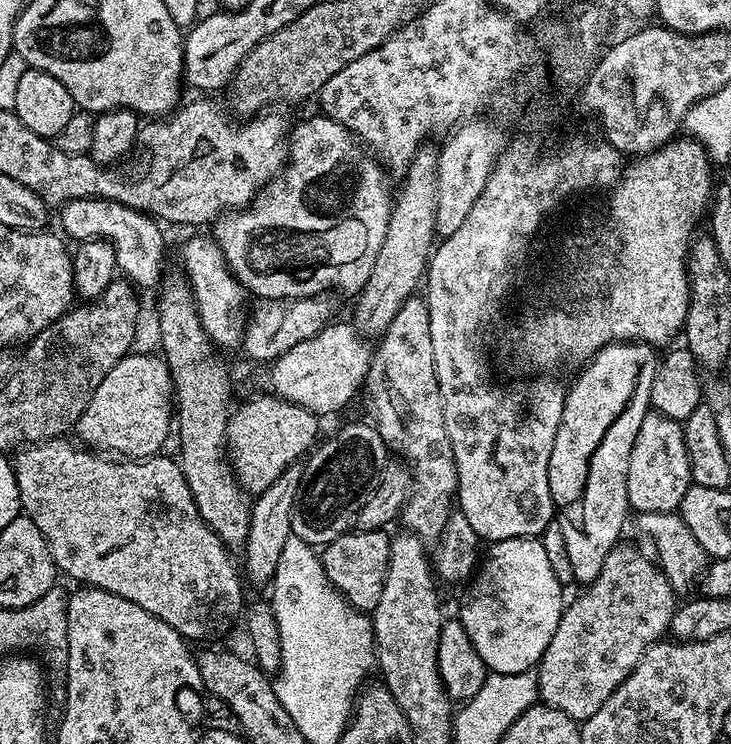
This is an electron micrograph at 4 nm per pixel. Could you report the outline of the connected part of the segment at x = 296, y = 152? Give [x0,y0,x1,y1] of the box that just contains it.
[214,114,393,300]

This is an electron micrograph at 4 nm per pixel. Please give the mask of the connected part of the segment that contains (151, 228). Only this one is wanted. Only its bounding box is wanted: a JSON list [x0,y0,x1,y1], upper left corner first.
[62,196,166,289]

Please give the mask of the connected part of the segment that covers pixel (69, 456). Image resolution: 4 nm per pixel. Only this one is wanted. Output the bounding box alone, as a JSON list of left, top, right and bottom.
[14,438,246,640]

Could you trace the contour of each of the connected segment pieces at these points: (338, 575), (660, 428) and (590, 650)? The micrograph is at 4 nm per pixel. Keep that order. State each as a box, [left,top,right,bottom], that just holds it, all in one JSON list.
[[319,530,392,613],[626,410,692,513],[538,542,678,722]]

